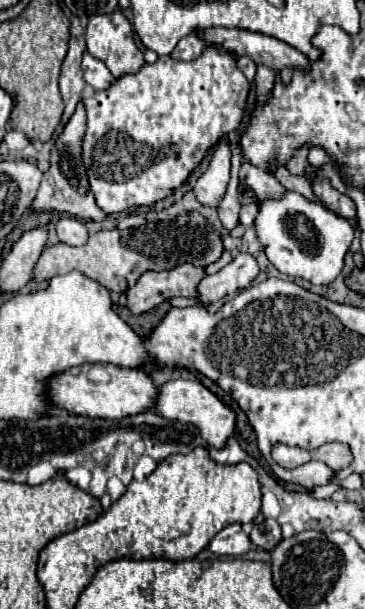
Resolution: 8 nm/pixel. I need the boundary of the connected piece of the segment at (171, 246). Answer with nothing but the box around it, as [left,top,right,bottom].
[35,211,223,293]

